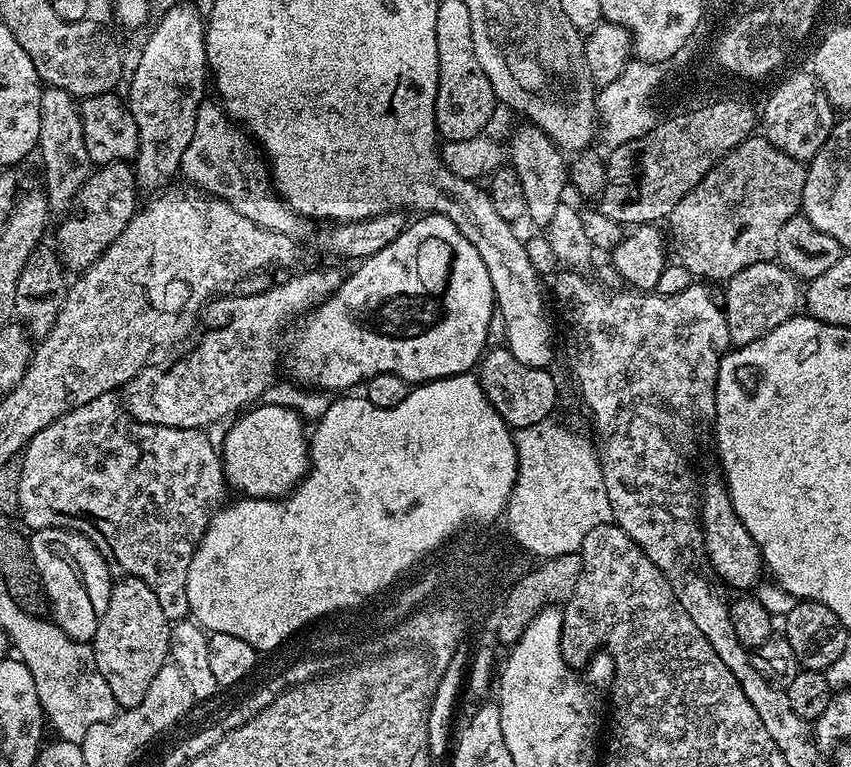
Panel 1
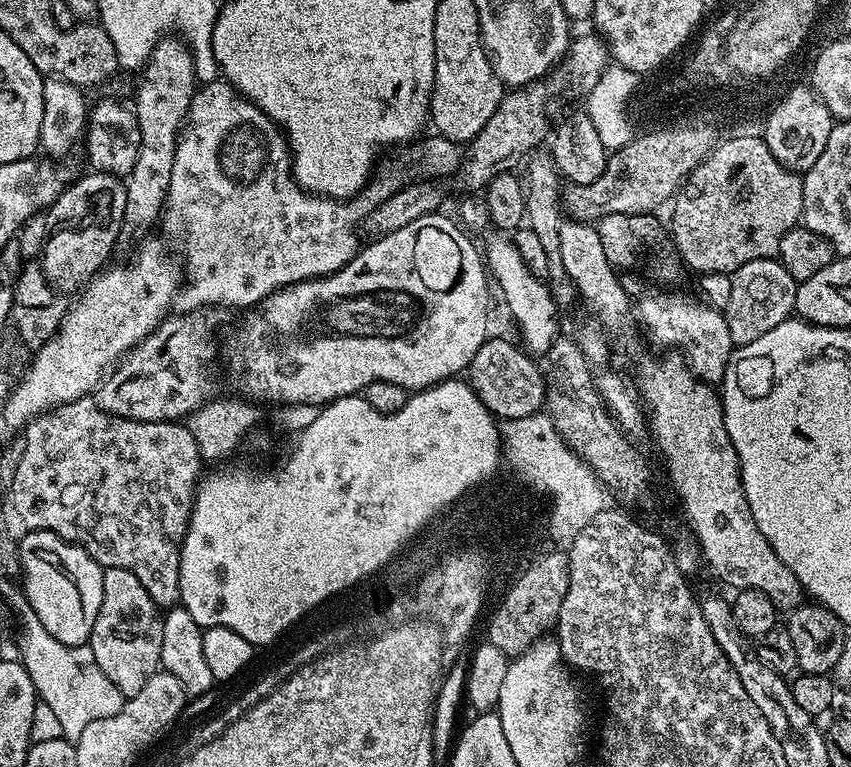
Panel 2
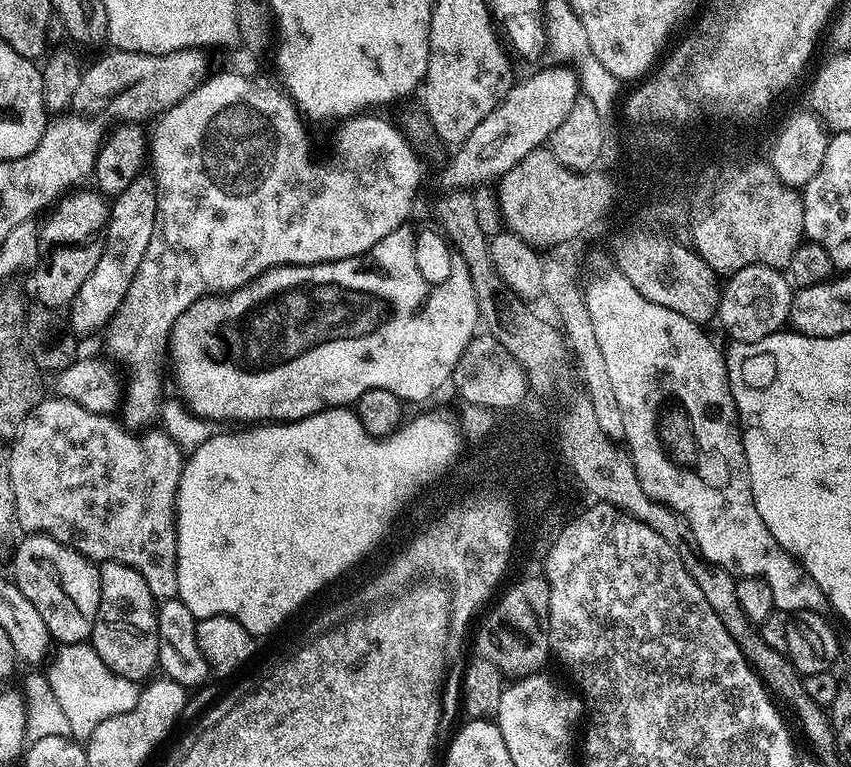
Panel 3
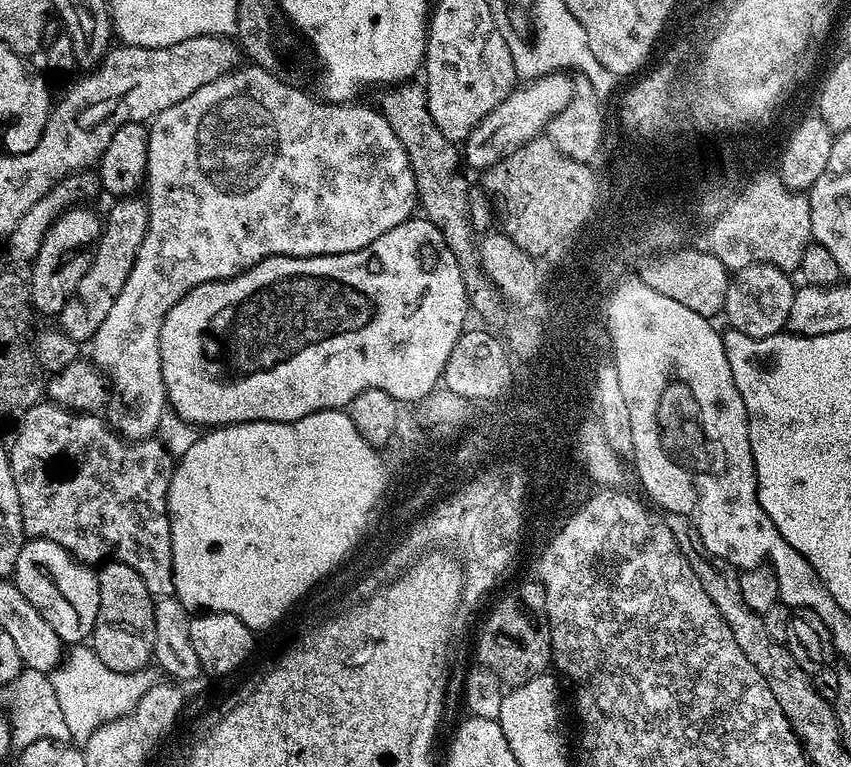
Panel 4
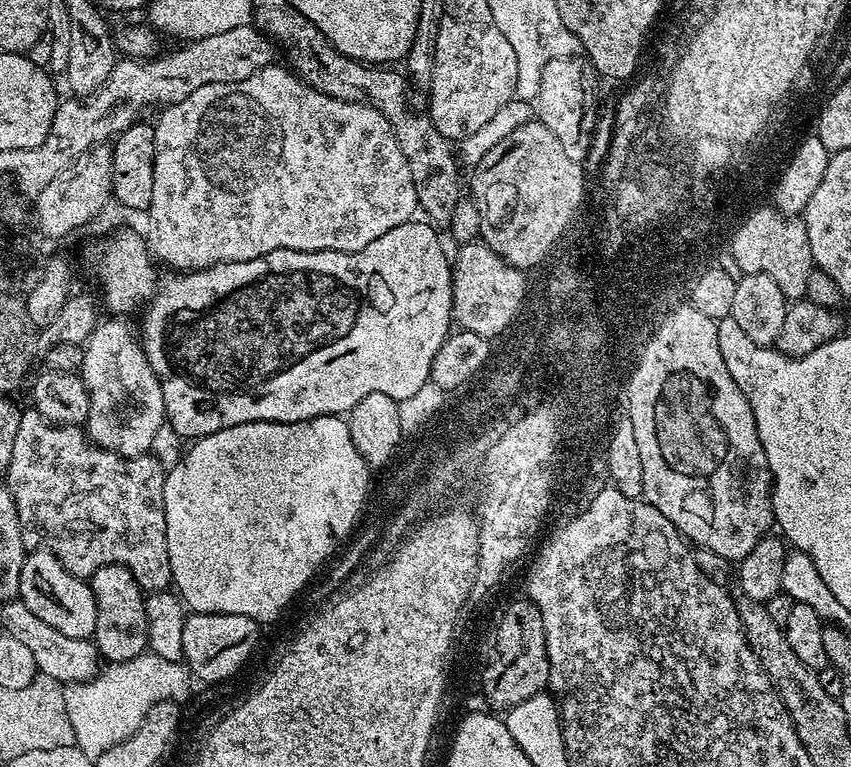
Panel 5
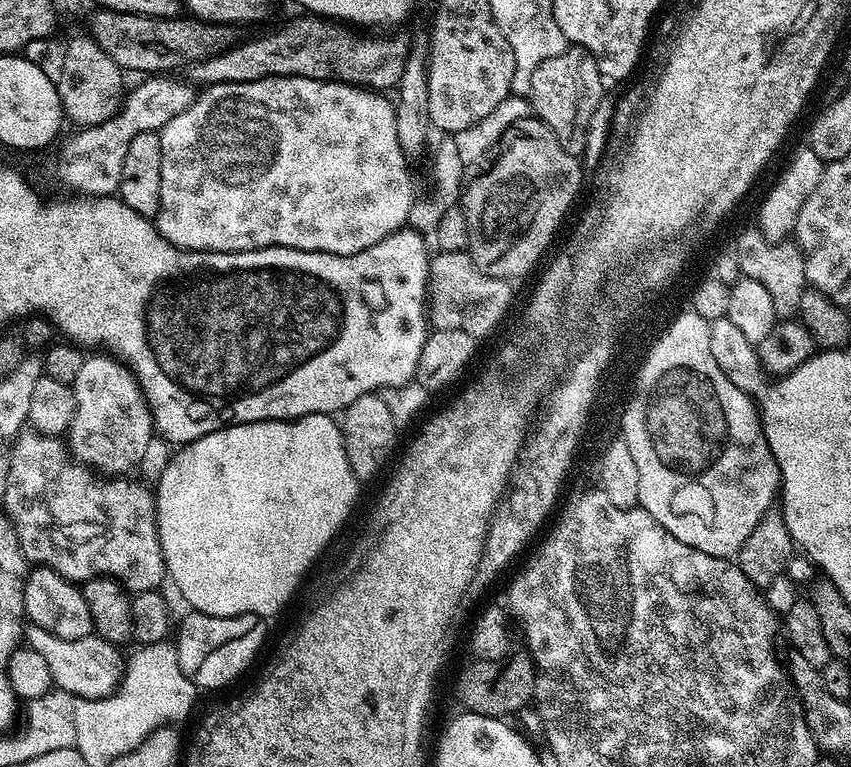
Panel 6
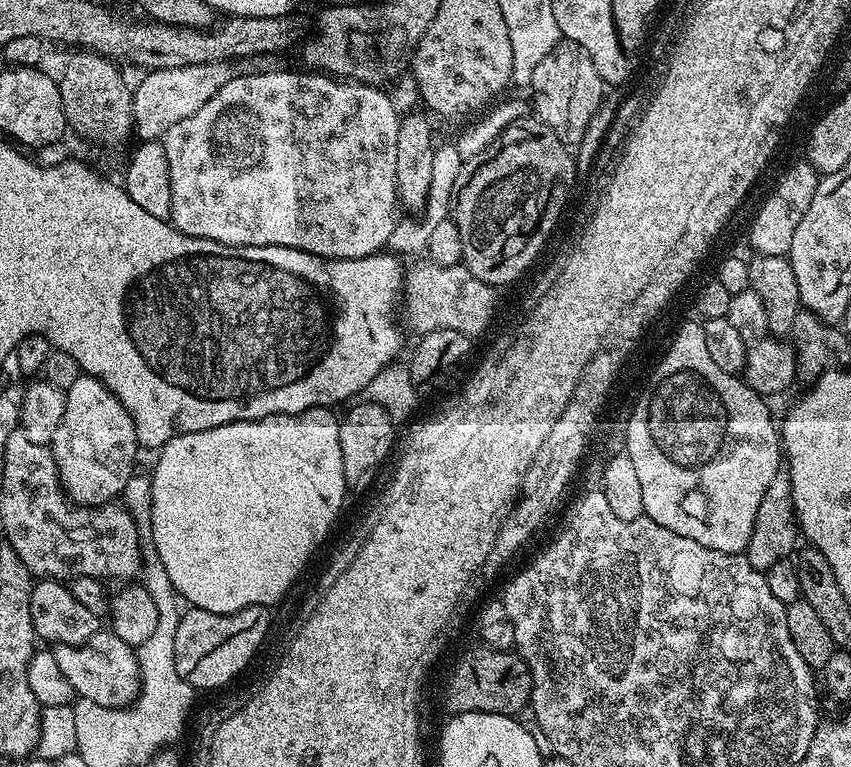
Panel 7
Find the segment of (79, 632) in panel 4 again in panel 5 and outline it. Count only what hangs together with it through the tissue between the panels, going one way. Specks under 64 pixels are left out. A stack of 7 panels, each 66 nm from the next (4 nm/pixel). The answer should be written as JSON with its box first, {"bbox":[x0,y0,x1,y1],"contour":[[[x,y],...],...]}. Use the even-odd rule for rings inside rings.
{"bbox":[18,550,96,640],"contour":[[[32,550],[24,557],[20,594],[18,599],[24,603],[42,622],[54,626],[54,630],[66,634],[66,638],[86,640],[96,635],[96,607],[92,585],[87,579],[70,574],[54,554],[43,550]]]}

